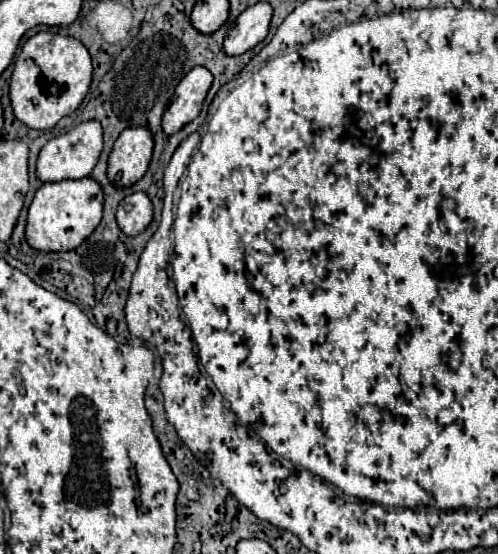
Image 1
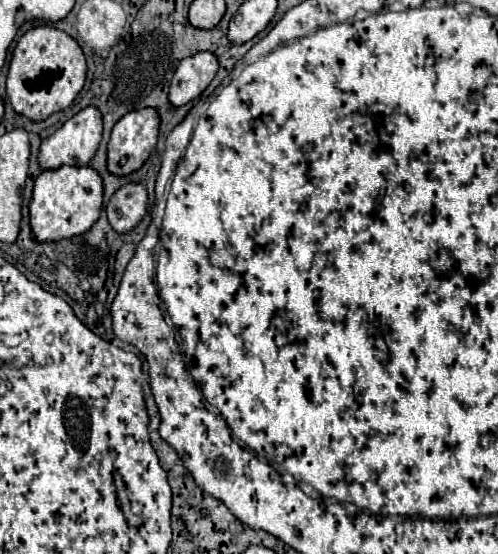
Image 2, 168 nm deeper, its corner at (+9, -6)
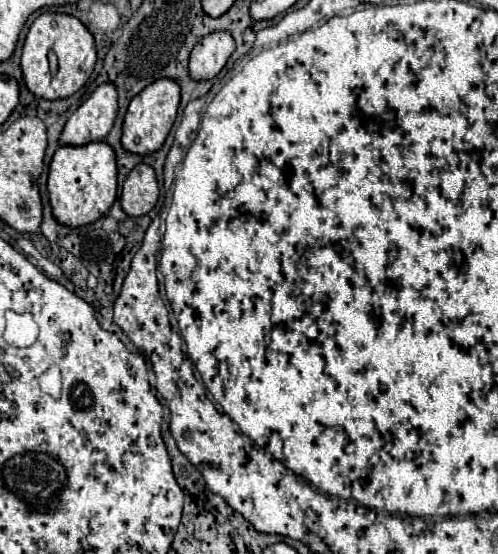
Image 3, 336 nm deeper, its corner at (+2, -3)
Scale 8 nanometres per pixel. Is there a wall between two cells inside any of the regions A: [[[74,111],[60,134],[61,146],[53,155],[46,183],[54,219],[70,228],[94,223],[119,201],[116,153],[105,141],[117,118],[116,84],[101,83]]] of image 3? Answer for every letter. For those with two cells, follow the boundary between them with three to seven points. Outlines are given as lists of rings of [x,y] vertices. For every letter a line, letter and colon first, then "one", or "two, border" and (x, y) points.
A: two, border (104, 140), (91, 140), (78, 145), (66, 143), (61, 146)

